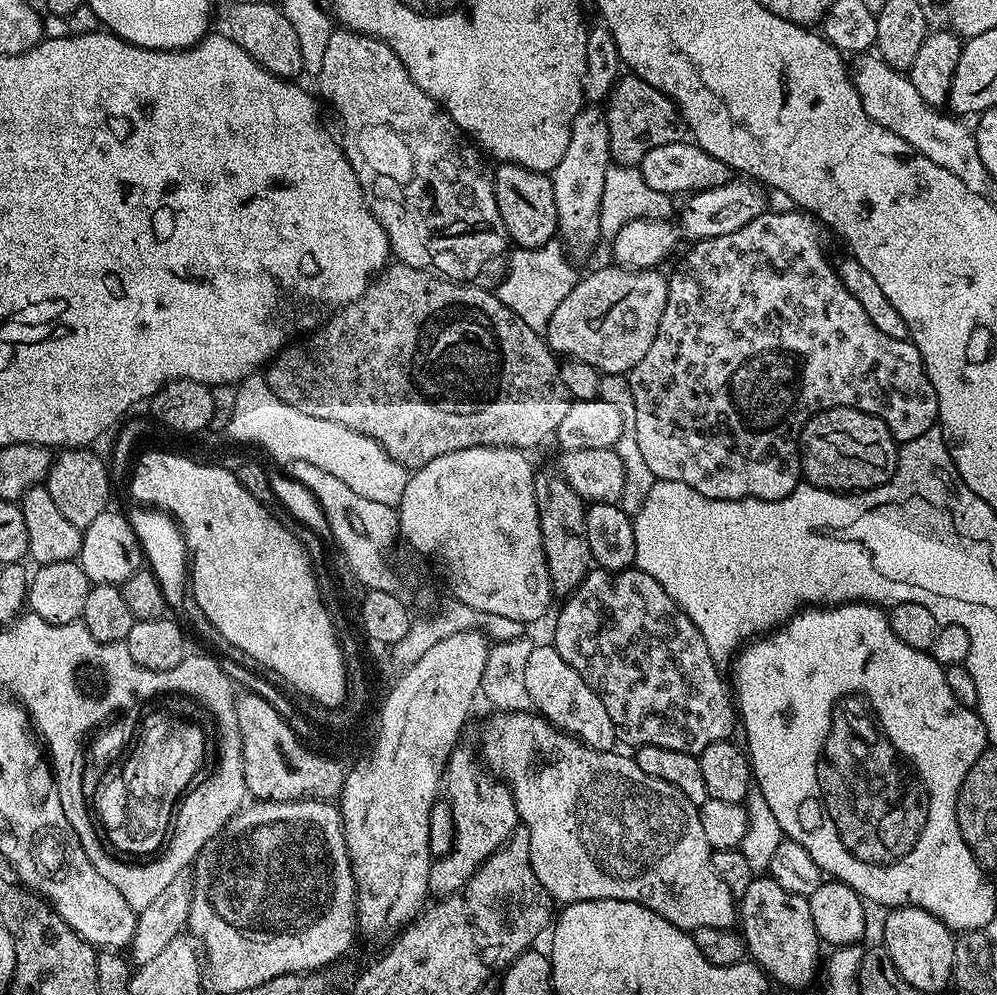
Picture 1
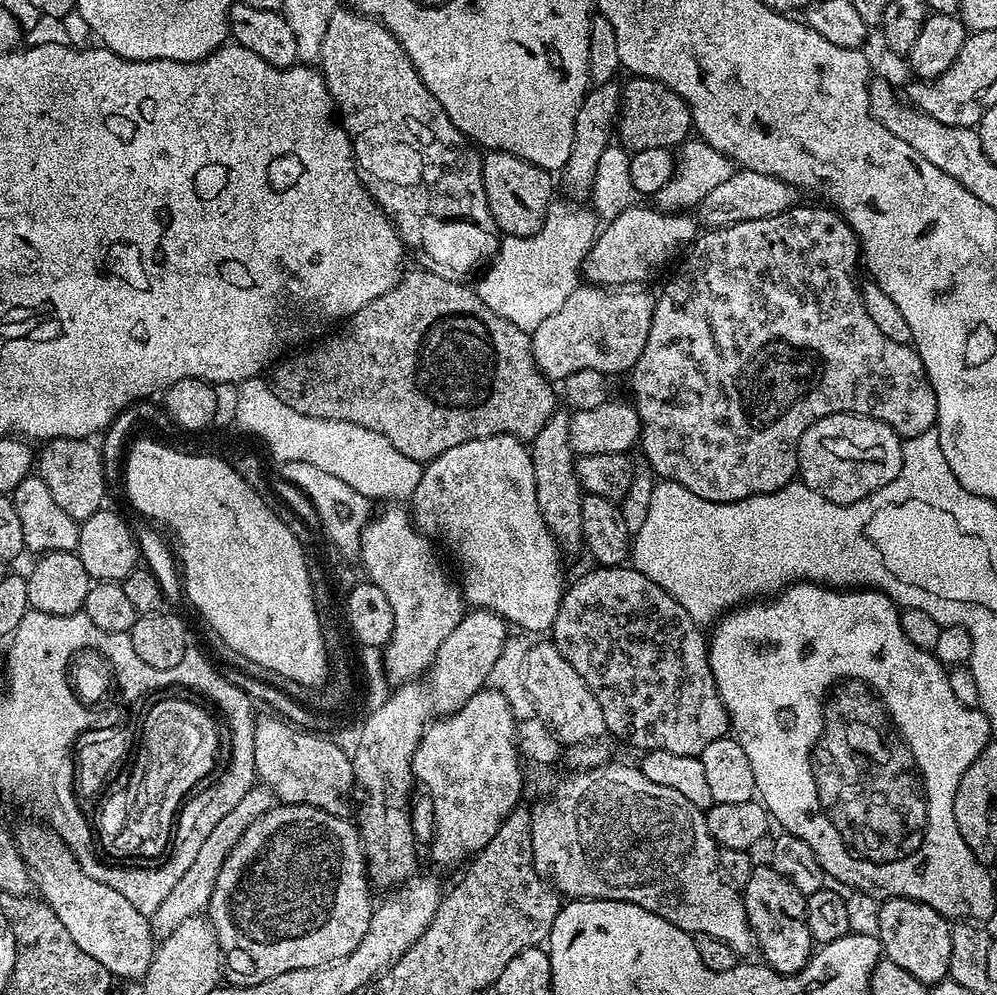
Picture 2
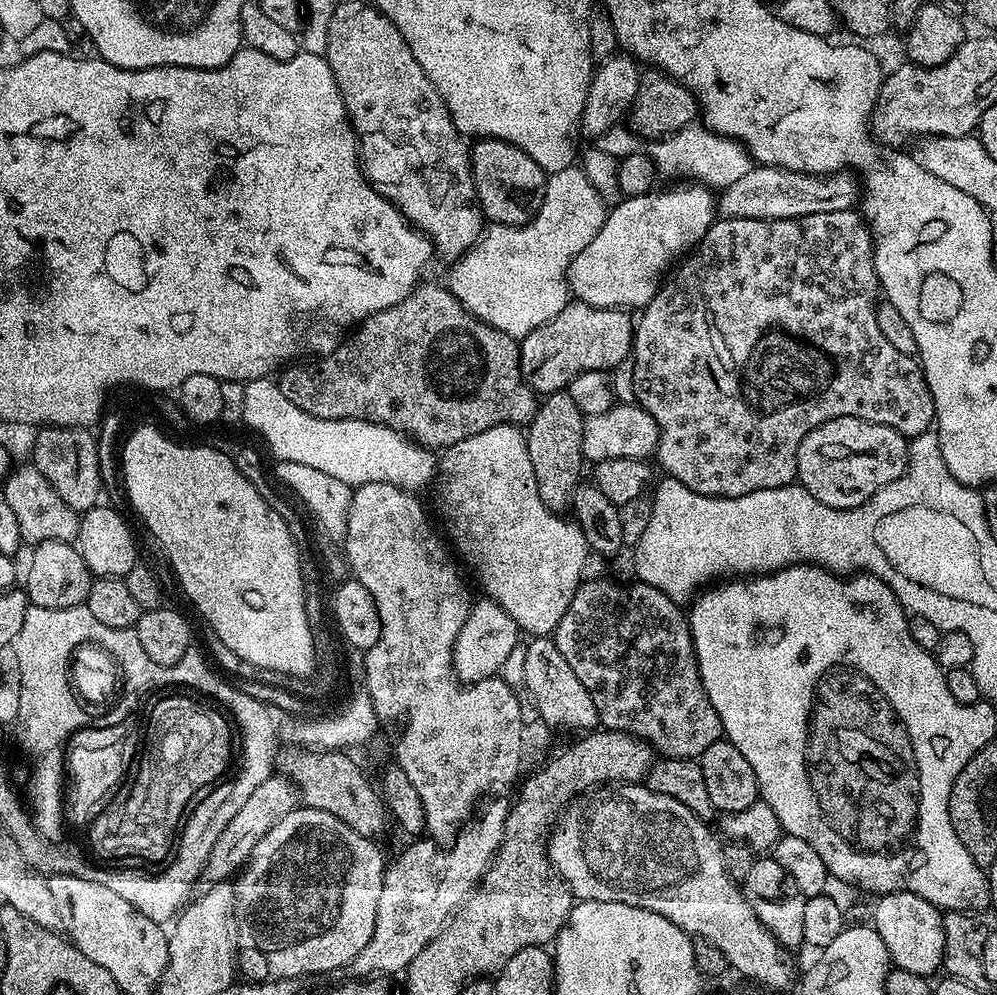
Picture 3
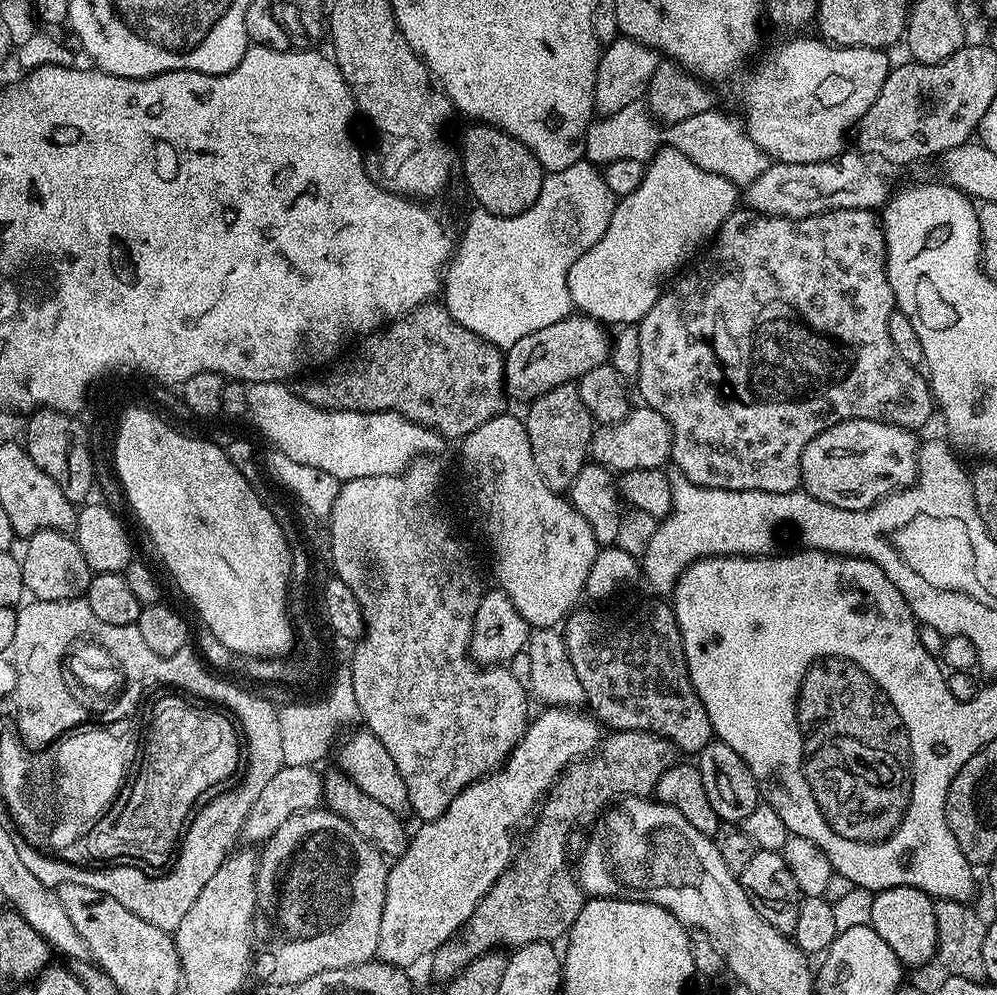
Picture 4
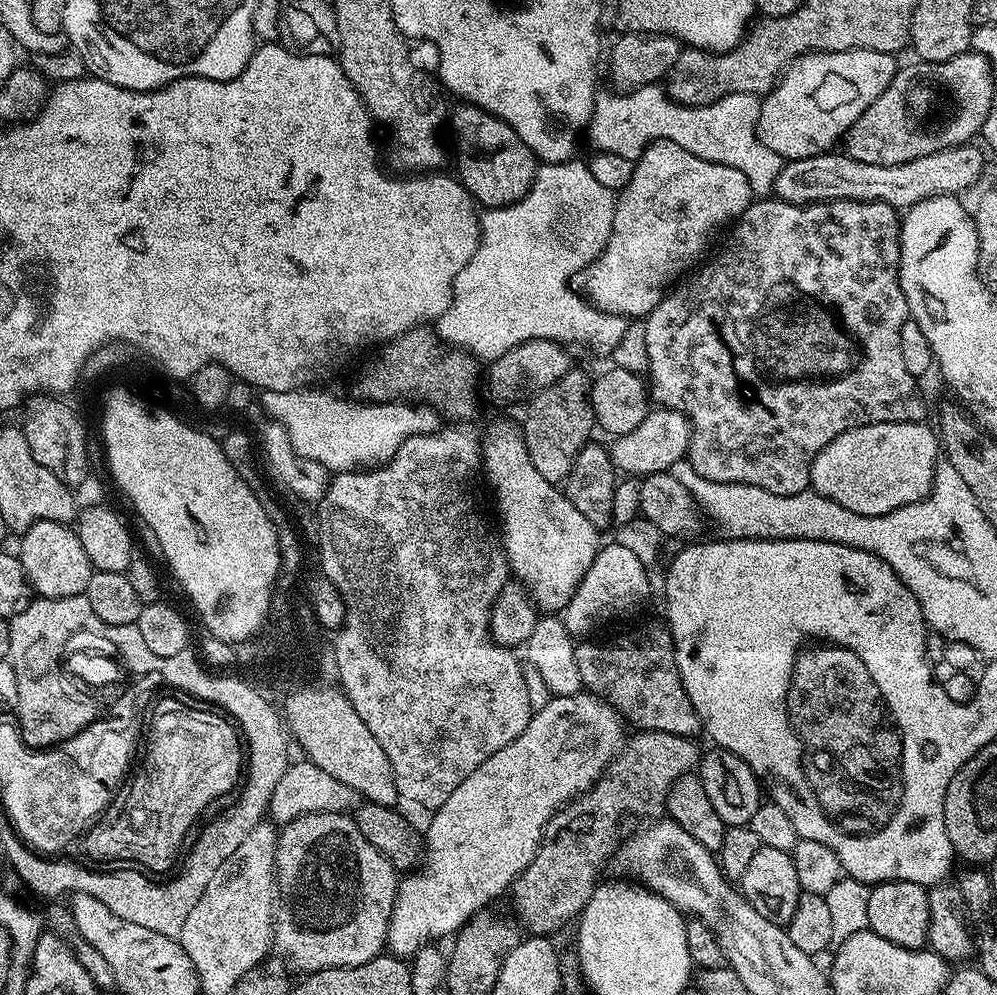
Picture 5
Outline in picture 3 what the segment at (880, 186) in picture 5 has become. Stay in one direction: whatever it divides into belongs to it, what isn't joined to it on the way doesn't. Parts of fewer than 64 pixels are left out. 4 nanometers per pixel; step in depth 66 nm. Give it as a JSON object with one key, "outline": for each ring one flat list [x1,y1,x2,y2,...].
{"outline":[[753,166,734,186,718,196,721,217,785,220,834,210,855,209,862,195,862,184,851,171,833,172,831,176,813,176,810,172,787,172,785,168]]}

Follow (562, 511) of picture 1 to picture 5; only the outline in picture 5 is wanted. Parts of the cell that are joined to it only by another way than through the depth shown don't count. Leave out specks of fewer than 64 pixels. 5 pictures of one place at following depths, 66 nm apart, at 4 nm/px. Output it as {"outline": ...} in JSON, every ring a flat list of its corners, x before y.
{"outline":[[569,367,566,374,562,374,546,390,537,392,527,401,528,413,522,419,524,441,530,450,530,462,542,478,551,484,559,485,568,479,570,466,578,450,589,443,591,432,594,432,592,418,592,380,582,369]]}

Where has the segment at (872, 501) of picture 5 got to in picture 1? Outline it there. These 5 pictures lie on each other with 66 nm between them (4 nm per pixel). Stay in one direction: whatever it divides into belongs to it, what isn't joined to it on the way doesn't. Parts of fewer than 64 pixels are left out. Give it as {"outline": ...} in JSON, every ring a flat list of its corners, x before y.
{"outline":[[825,408,812,416,800,435,800,466,807,483,831,492,862,492,866,488,877,488,896,472,898,441,892,432,871,411,858,408]]}

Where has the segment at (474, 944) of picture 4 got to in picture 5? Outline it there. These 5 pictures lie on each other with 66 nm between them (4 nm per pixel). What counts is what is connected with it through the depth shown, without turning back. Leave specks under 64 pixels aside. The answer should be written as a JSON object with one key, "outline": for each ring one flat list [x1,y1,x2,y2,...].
{"outline":[[643,730,635,734,637,736,633,740,631,737,621,747,620,753,609,764,597,784,593,784,583,796,579,797,578,802,564,805,550,818,550,822,544,828,544,841,534,854,530,866,526,866,526,870,522,870,520,877,512,883,510,897,512,896,513,910,511,911,518,917,521,925,527,928,528,924,527,931,531,935,551,937,552,932,566,927,571,920,573,923,579,917,596,889,598,883,596,871,607,859,608,861,611,859,618,847,616,839,620,836,620,823,627,816,637,816,640,822,652,822,663,817,674,782,689,775,699,765,702,748,696,745,697,741,691,736]]}

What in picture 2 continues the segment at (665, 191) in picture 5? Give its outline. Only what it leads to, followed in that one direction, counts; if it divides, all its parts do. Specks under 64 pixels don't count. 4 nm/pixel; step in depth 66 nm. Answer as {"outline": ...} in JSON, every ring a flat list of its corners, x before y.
{"outline":[[633,206,599,229,592,249,584,257,583,275,592,286,640,286,680,247,691,245,698,235,698,224,691,215,662,212,655,207]]}

